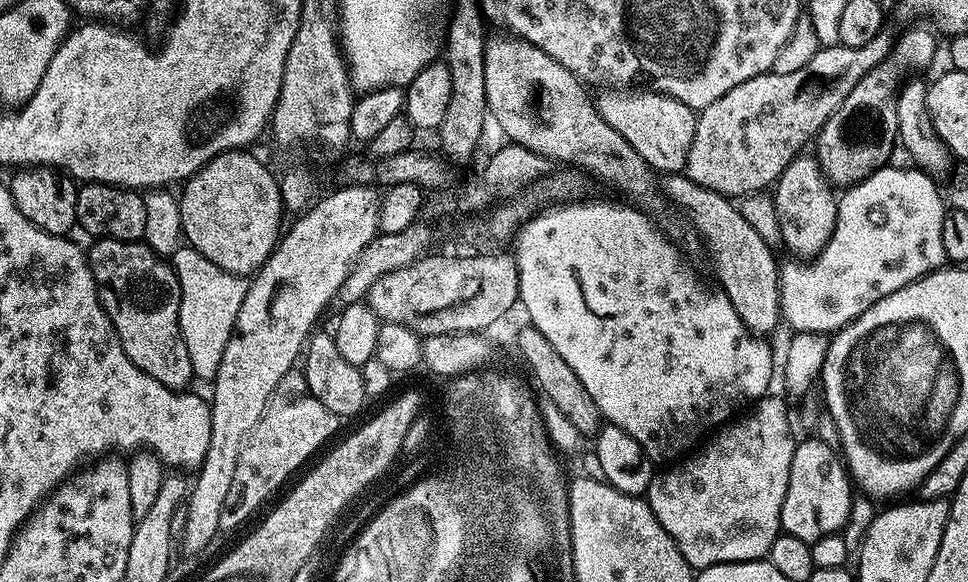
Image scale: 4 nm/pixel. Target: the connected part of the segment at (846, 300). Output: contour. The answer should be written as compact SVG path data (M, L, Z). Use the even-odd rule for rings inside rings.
M885 166L871 172L863 180L851 185L845 196L839 197L836 206L836 225L828 245L821 250L824 268L832 268L832 334L859 318L874 302L902 290L910 282L922 278L927 272L945 267L946 257L942 246L942 222L946 200L936 189L927 171L916 166L892 168Z

